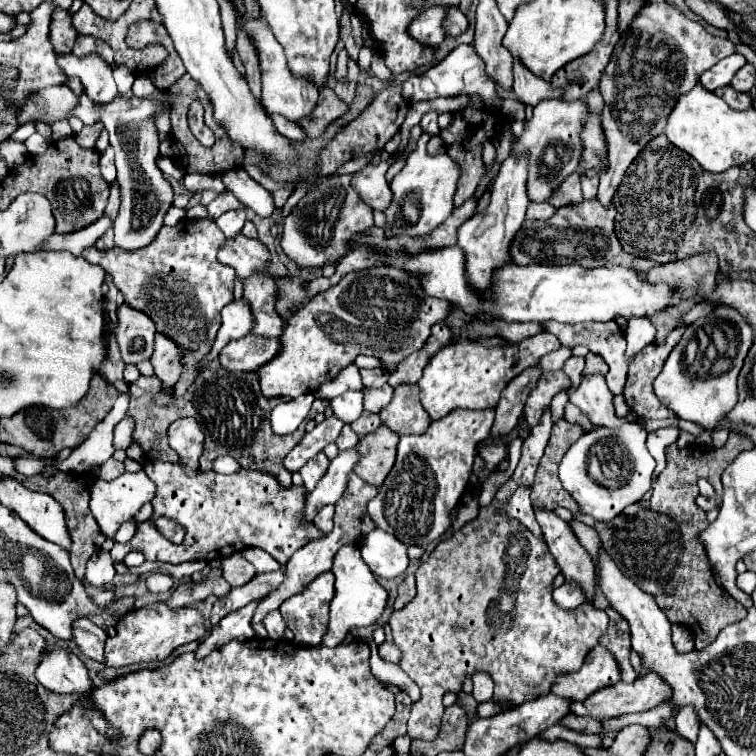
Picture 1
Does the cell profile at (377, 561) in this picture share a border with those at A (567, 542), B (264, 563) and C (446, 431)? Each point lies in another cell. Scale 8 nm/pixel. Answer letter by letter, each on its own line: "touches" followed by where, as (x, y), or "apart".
A: apart
B: apart
C: touches (392, 535)

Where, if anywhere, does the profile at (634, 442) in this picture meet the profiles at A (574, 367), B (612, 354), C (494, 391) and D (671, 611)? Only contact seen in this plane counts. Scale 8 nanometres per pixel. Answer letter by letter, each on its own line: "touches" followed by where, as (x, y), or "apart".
A: apart
B: apart
C: apart
D: touches (608, 520)

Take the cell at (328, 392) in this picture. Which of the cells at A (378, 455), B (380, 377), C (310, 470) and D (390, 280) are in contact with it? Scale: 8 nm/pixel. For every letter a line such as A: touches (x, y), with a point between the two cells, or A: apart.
A: apart
B: touches (360, 378)
C: apart
D: touches (333, 378)

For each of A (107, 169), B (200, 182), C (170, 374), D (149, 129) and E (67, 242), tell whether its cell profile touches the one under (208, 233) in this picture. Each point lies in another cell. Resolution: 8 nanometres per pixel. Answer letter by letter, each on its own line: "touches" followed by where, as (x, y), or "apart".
A: apart
B: apart
C: touches (180, 364)
D: touches (140, 247)
E: touches (87, 248)

